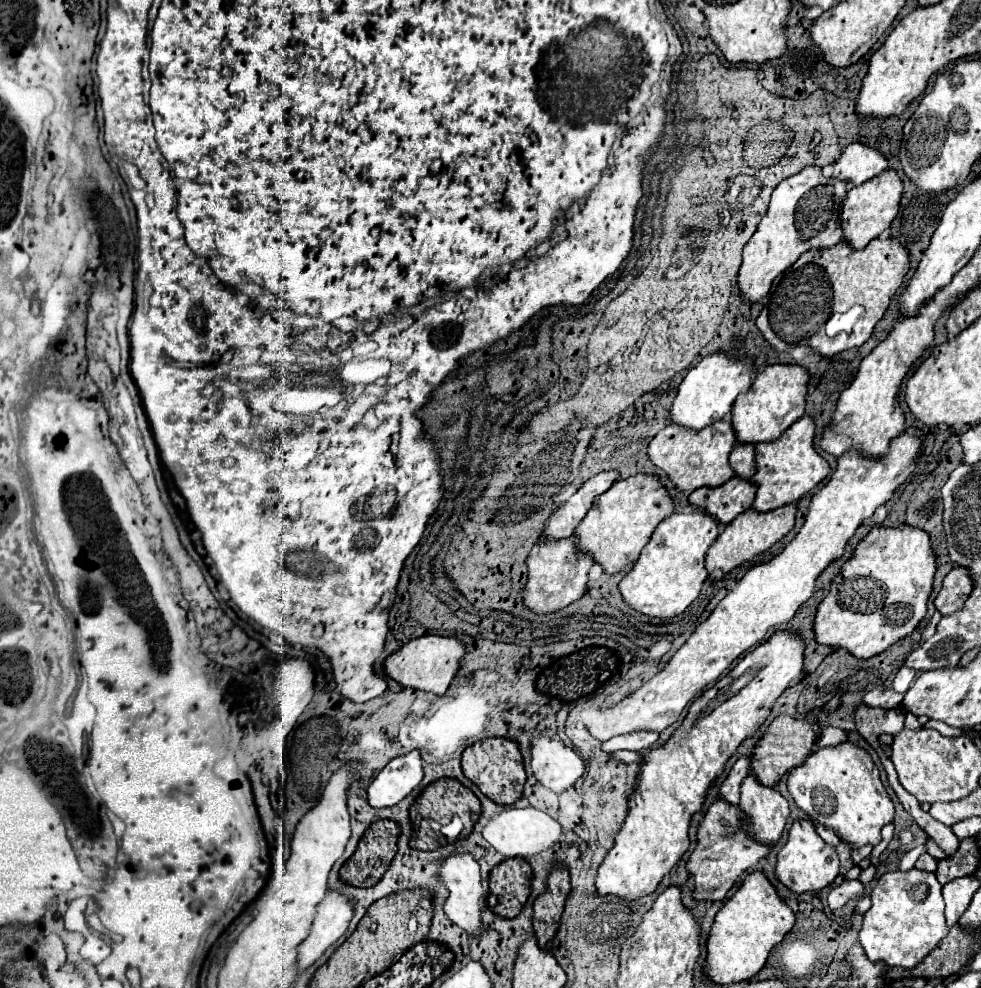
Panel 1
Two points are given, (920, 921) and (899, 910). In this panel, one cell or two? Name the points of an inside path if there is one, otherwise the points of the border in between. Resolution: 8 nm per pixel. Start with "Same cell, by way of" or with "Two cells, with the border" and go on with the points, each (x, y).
Same cell, by way of (909, 917)

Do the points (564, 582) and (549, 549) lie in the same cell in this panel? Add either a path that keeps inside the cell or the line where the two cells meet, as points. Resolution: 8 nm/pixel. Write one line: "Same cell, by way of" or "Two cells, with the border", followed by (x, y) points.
Same cell, by way of (558, 565)

